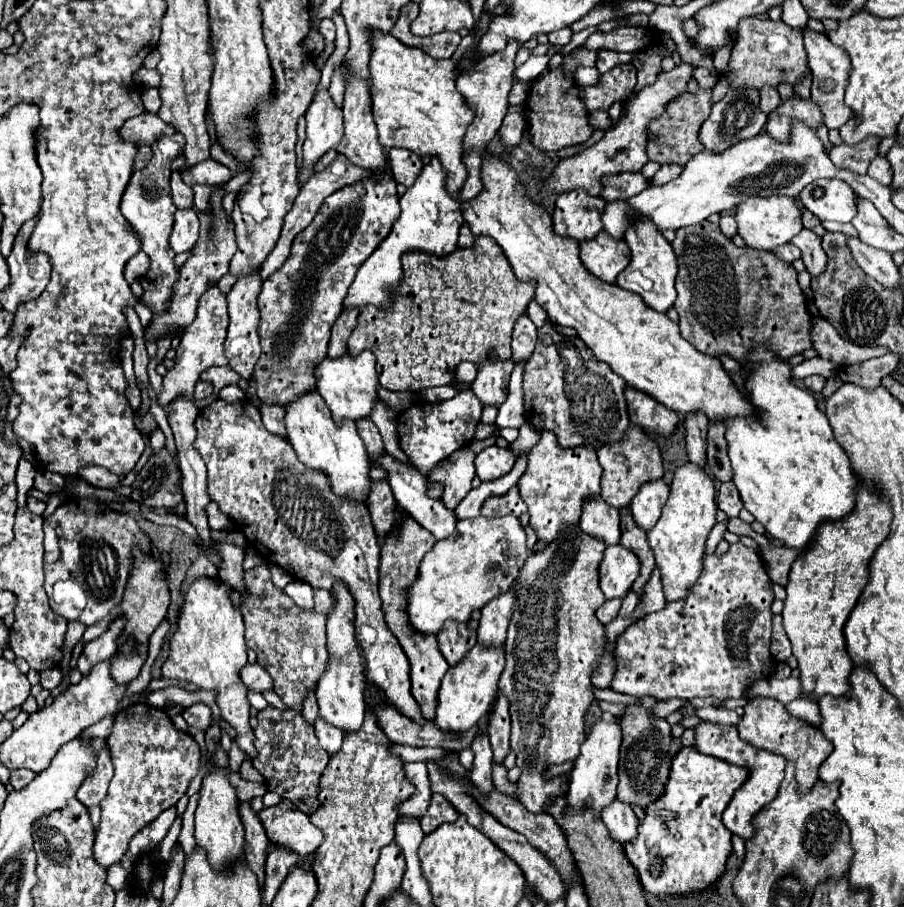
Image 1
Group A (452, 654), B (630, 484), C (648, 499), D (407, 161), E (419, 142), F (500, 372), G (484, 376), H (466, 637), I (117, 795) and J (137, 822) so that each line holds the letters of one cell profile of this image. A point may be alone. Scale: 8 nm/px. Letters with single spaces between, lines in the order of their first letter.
A H
B
C
D
E
F G
I J

